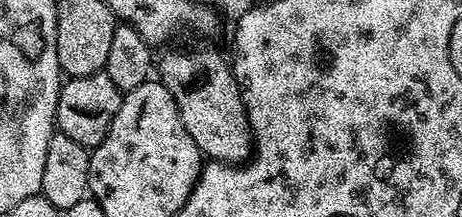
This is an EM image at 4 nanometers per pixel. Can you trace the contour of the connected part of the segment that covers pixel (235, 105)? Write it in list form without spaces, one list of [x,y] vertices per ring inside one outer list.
[[[188,48],[185,52],[168,52],[158,60],[158,79],[170,90],[186,126],[186,134],[194,138],[201,153],[209,161],[243,164],[254,151],[252,127],[240,97],[240,87],[232,73],[232,65],[216,48]]]

